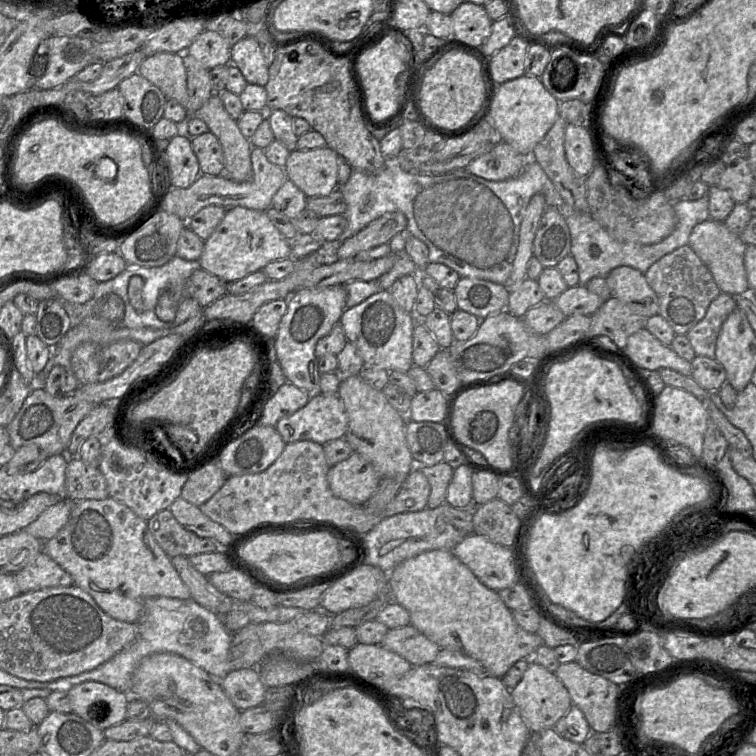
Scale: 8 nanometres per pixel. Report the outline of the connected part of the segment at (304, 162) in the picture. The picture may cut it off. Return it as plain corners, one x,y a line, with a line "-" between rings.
325,146
290,152
284,171
307,198
327,196
338,188
339,155

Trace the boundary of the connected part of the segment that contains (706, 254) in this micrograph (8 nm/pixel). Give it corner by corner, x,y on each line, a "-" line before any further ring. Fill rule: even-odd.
707,219
696,224
689,235
688,245
707,266
722,293
734,297
750,294
744,266
747,245
738,234
729,230
723,221

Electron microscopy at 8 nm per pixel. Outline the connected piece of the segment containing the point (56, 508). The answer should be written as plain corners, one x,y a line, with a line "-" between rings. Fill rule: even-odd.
62,499
47,508
23,530
41,541
52,539
69,520
72,508
71,500

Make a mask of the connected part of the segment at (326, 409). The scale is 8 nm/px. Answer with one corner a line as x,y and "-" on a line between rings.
338,394
311,395
307,404
290,416
281,418
275,428
284,442
313,441
324,445
345,438
347,415

